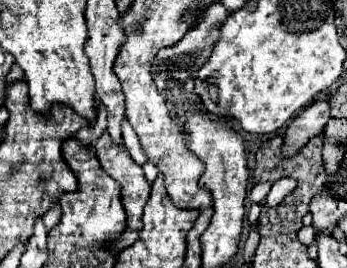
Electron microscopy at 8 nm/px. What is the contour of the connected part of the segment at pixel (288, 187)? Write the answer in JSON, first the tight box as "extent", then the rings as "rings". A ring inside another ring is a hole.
{"extent":[265,178,295,206],"rings":[[[283,178],[283,180],[277,180],[275,184],[273,184],[273,188],[271,188],[271,192],[267,194],[267,198],[265,198],[265,206],[277,206],[289,192],[293,192],[295,190],[295,180],[293,178]]]}

